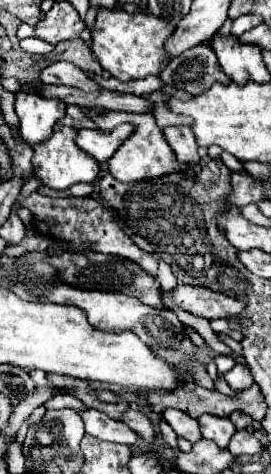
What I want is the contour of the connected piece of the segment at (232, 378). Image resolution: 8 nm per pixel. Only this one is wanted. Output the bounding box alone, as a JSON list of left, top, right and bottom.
[223,362,255,392]

